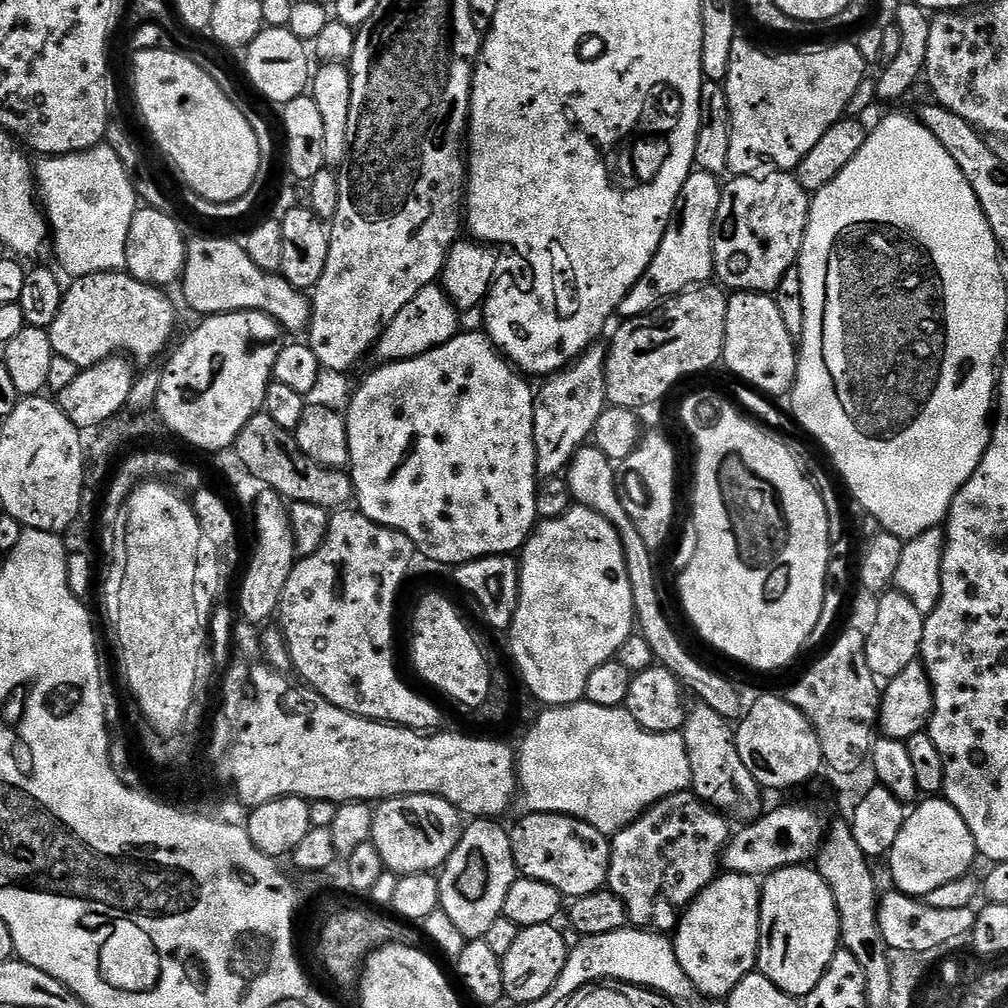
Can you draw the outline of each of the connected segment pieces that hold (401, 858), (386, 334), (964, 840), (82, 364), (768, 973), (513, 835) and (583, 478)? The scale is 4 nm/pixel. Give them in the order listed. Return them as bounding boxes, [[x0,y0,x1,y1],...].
[[371,796,462,877],[374,283,462,362],[886,798,978,898],[46,270,176,370],[758,866,841,998],[508,812,612,898],[566,446,742,721]]

